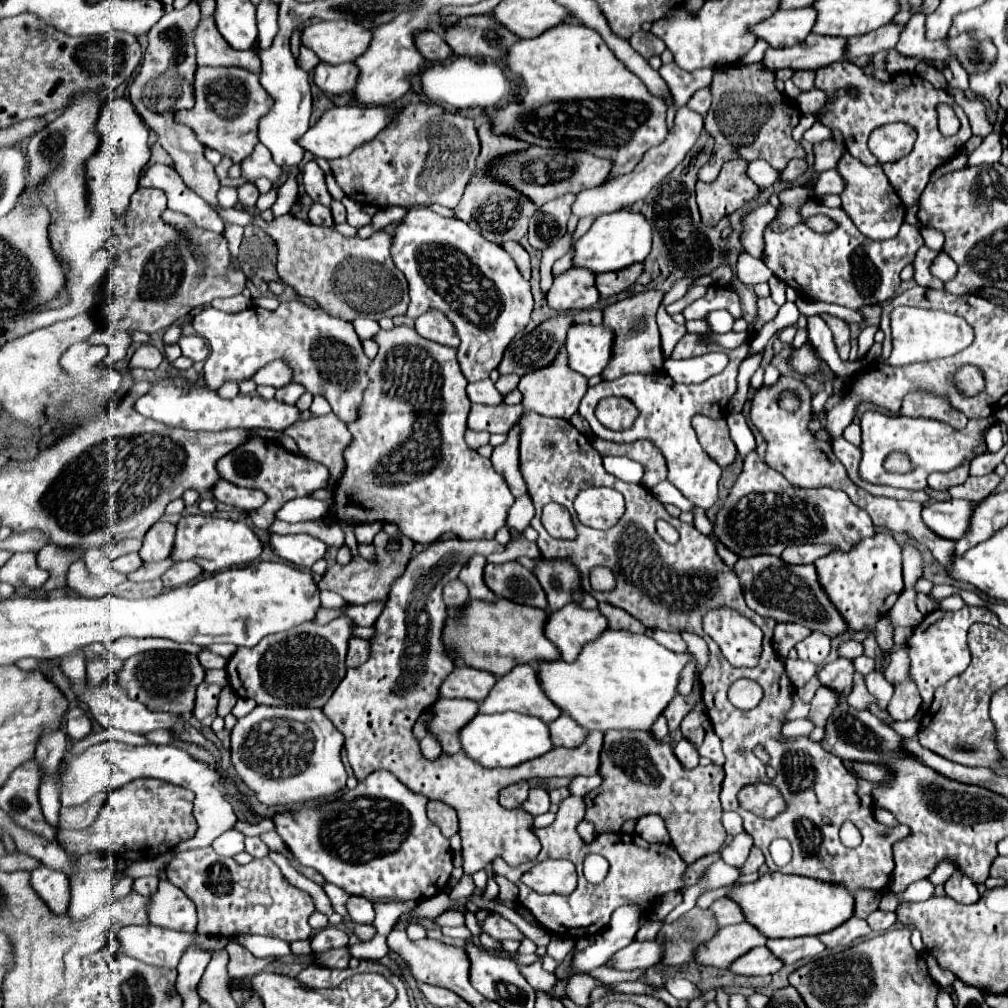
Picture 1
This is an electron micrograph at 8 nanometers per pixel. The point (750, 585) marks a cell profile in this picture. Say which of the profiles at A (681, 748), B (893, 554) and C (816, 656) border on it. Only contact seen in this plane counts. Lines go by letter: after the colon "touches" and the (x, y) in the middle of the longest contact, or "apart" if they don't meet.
A: apart
B: touches (831, 600)
C: touches (822, 633)

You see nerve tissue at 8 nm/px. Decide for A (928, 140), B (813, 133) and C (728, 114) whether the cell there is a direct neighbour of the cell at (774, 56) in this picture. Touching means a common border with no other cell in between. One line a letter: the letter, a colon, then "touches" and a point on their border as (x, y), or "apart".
A: touches (830, 63)
B: apart
C: touches (766, 68)

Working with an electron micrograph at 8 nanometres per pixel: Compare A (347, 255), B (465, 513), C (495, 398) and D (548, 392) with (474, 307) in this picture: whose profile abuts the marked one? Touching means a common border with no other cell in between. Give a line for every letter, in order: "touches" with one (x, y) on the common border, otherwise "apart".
A: touches (403, 274)
B: touches (459, 367)
C: touches (479, 380)
D: apart

